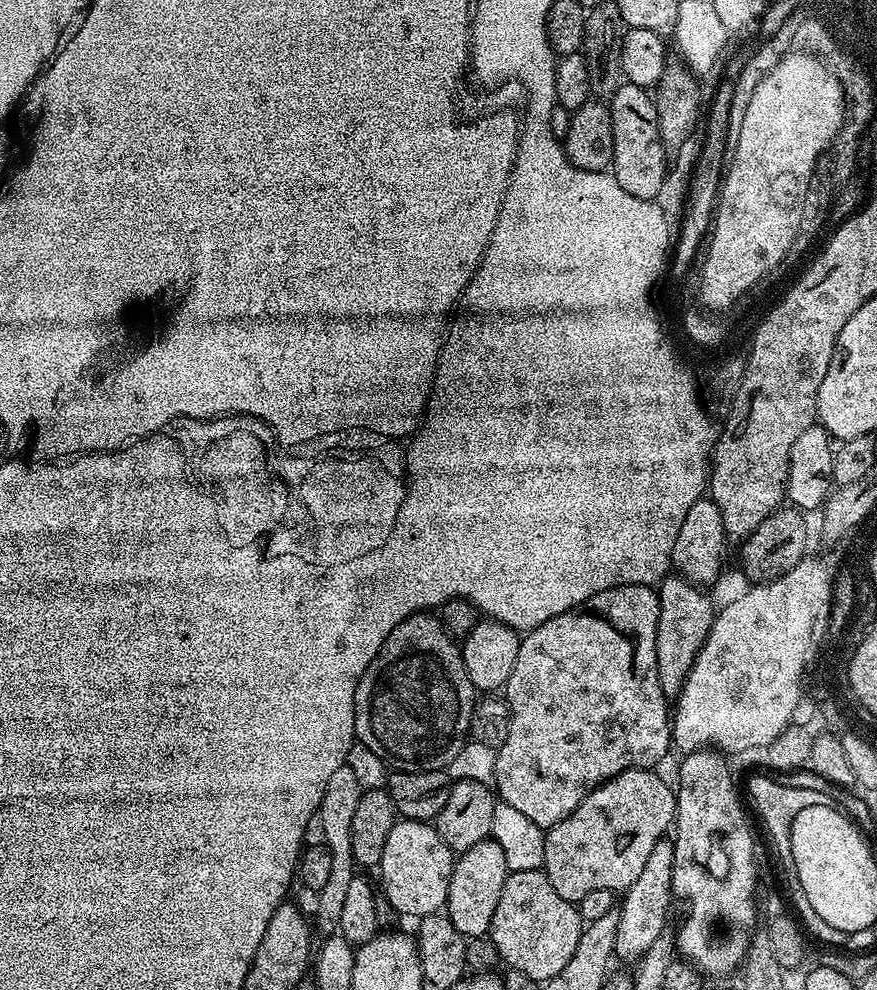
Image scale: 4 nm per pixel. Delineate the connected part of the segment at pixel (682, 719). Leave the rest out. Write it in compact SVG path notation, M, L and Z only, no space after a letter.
M808 554L804 557L803 560L798 562L789 572L782 574L781 576L777 577L776 579L769 580L767 582L760 582L757 583L755 586L752 586L752 589L749 592L744 592L741 594L737 600L732 600L729 602L728 605L725 606L724 609L722 607L715 613L715 620L712 624L712 628L709 631L709 636L705 638L704 645L701 646L700 653L697 654L697 658L693 663L693 668L689 672L689 676L685 680L685 684L681 688L681 692L677 698L674 700L674 711L671 713L670 716L670 723L672 725L672 742L673 745L678 749L681 748L681 753L687 754L690 752L699 752L704 749L712 749L712 750L719 750L725 754L733 754L732 752L748 752L751 748L757 748L757 750L763 750L767 748L770 742L774 742L774 738L778 738L778 734L782 734L782 730L786 730L789 724L793 723L794 717L792 716L796 712L796 707L800 704L800 687L802 689L805 687L806 684L806 677L804 678L804 667L808 664L808 651L812 648L812 631L816 628L816 619L819 618L820 615L827 613L829 609L831 609L834 603L834 589L833 589L833 581L834 581L834 568L827 564L826 561L823 560L820 556L813 556L813 554Z

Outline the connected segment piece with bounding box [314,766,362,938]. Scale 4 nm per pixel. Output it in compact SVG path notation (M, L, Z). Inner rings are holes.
M347 766L334 770L333 776L330 777L330 782L326 782L326 790L324 797L320 803L320 811L318 813L318 824L320 820L320 832L324 835L322 844L328 848L331 857L330 878L327 879L326 884L315 893L316 898L316 924L314 920L314 928L321 932L321 937L327 938L339 929L340 919L342 918L342 905L346 898L346 893L352 877L354 875L354 861L352 858L352 847L350 846L350 834L354 826L354 810L358 807L358 798L360 797L362 789L358 784L358 779L354 776L352 769Z

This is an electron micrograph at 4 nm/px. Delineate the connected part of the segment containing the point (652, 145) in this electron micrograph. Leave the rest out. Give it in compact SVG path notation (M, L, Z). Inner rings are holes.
M624 82L610 97L610 107L614 140L611 175L616 177L622 190L634 194L634 198L656 200L668 183L670 152L660 138L660 119L653 93L637 84Z

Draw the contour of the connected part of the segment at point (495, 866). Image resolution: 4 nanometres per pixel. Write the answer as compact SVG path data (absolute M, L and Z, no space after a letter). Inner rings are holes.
M491 838L470 846L470 850L455 857L446 915L450 918L450 922L454 922L454 930L458 930L458 934L462 934L465 938L488 936L488 927L494 918L498 898L502 898L502 886L508 874L506 854L502 854L502 846L498 846L498 842Z

